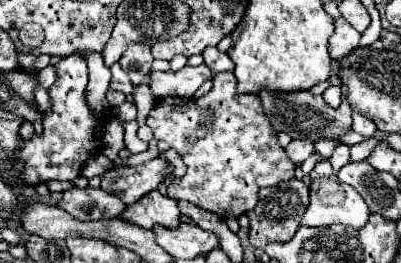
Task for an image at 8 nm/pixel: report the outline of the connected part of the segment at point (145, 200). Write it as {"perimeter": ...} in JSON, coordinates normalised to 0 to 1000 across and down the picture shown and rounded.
{"perimeter":[[[382,722],[377,738],[362,738],[347,768],[317,783],[302,829],[367,875],[382,867],[387,852],[431,867],[446,852],[446,791],[441,760],[406,745],[397,722]]]}

